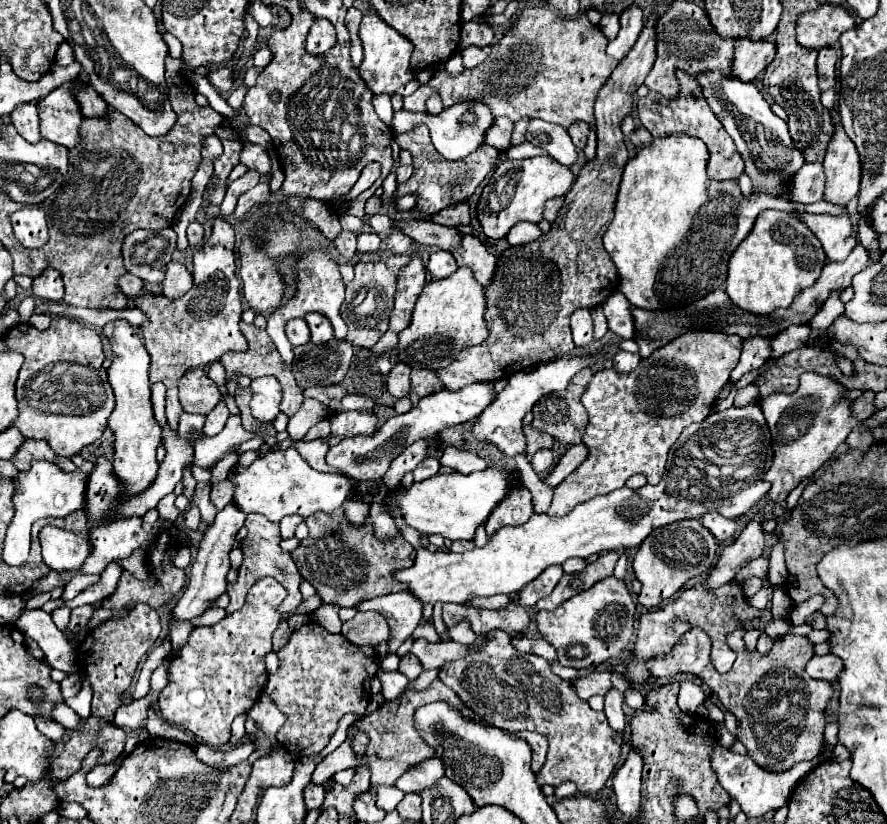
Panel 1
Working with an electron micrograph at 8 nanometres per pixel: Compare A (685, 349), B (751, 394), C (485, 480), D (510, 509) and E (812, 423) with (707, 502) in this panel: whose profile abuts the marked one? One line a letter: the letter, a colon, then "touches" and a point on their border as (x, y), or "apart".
A: touches (674, 443)
B: touches (745, 405)
C: touches (403, 518)
D: touches (511, 525)
E: touches (772, 450)

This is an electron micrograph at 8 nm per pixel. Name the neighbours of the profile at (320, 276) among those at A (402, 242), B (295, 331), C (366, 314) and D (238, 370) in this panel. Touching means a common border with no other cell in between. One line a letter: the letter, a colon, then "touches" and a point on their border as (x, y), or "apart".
A: apart
B: touches (284, 329)
C: touches (340, 312)
D: touches (276, 348)

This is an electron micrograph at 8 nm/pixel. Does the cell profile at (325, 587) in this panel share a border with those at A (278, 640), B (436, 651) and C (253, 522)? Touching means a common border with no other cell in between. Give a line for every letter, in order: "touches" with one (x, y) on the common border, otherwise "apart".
A: apart
B: apart
C: touches (296, 566)

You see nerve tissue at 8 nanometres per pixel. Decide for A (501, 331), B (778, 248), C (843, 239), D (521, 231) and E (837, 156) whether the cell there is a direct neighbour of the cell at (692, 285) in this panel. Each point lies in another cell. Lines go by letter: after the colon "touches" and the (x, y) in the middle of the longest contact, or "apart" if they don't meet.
A: touches (612, 262)
B: touches (746, 236)
C: touches (819, 213)
D: apart
E: touches (833, 203)

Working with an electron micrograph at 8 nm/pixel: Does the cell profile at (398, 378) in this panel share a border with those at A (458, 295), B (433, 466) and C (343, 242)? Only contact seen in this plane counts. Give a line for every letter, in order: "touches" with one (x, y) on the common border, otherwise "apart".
A: touches (406, 363)
B: apart
C: apart

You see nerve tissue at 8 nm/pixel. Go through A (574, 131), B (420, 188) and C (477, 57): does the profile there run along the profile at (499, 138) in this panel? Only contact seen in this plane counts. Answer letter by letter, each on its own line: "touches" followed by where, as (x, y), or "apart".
A: apart
B: touches (493, 147)
C: apart

